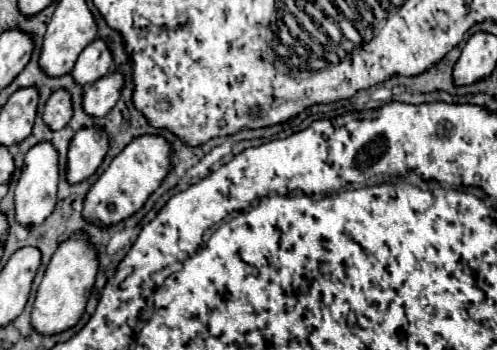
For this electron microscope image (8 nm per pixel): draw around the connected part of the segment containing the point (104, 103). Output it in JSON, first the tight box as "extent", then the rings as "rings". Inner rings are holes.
{"extent":[84,71,124,117],"rings":[[[120,71],[100,77],[100,81],[84,89],[84,111],[94,117],[104,117],[120,99],[120,89],[124,89],[124,75]]]}

